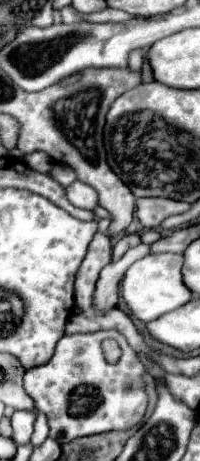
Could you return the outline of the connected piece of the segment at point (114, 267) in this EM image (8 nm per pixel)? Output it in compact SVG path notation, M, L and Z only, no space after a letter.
M138 244L138 246L130 248L118 262L110 262L106 268L102 268L100 278L96 282L96 290L92 294L92 308L98 314L106 314L108 310L116 308L118 284L120 284L124 272L128 270L130 264L134 264L140 258L144 258L148 252L150 252L148 244Z

